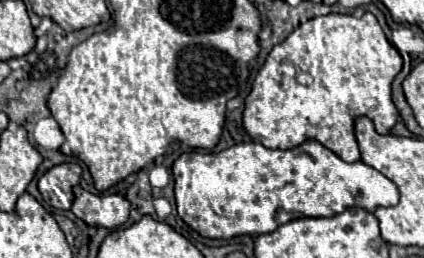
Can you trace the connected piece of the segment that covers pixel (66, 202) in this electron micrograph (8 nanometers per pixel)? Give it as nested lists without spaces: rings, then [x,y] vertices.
[[[72,162],[72,164],[58,164],[52,166],[48,172],[42,174],[38,180],[38,190],[44,198],[46,204],[52,208],[70,208],[74,194],[72,188],[78,184],[82,174],[82,168]]]

